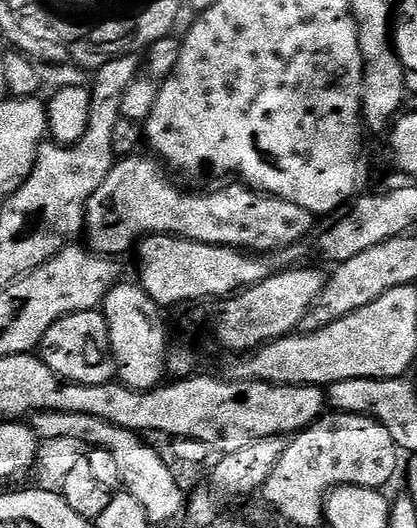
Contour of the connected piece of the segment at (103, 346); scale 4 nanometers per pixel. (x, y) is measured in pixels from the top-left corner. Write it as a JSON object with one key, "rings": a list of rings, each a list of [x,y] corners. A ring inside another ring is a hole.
{"rings":[[[99,309],[83,310],[58,320],[40,341],[38,357],[58,376],[78,384],[106,384],[117,377],[114,352],[110,348],[110,328]]]}

